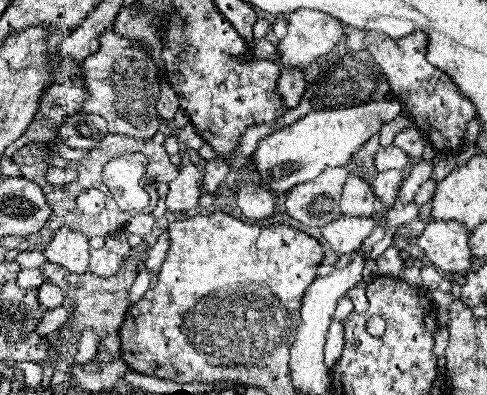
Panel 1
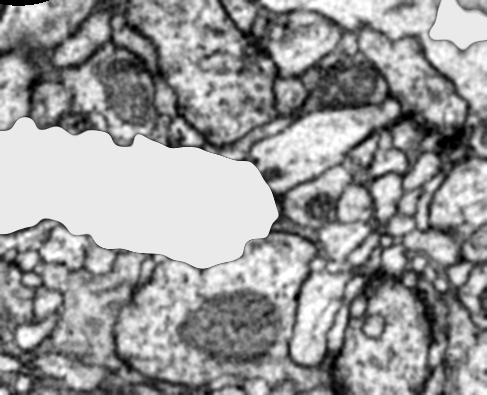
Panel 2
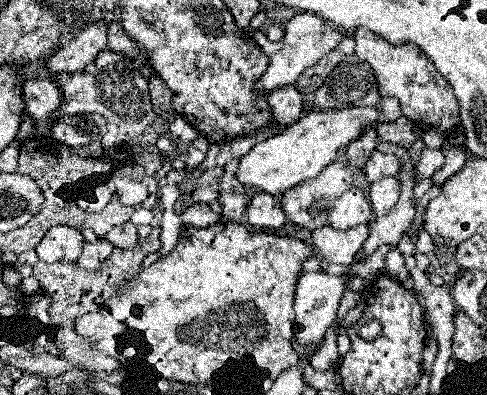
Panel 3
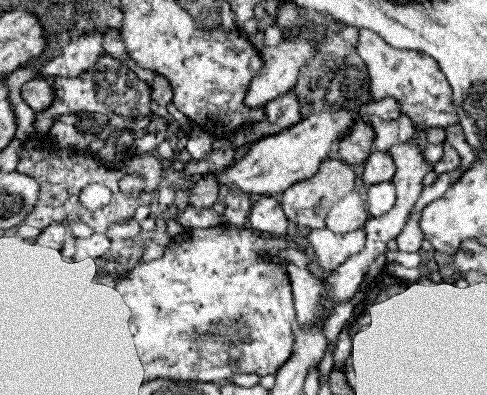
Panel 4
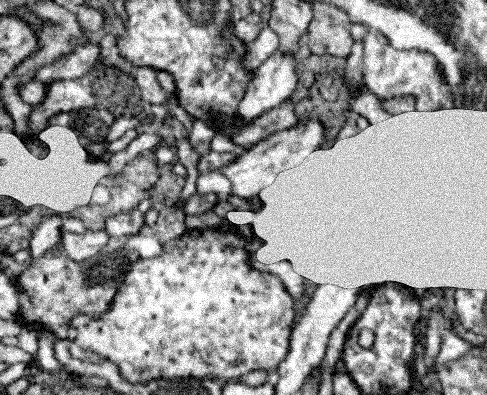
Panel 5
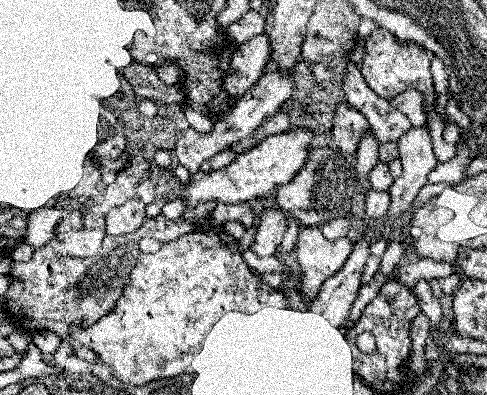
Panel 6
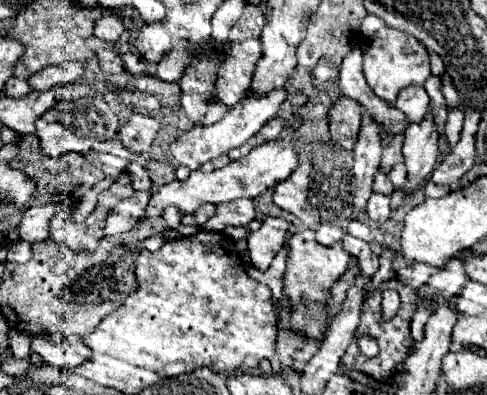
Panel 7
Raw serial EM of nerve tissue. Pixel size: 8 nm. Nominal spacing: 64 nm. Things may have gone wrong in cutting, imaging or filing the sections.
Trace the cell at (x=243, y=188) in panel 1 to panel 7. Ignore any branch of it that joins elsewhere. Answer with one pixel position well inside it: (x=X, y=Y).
(x=265, y=244)

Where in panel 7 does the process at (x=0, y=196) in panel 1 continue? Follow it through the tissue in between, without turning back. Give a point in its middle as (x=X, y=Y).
(x=2, y=191)

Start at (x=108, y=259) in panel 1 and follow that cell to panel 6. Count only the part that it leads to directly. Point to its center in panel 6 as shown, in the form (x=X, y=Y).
(x=80, y=243)

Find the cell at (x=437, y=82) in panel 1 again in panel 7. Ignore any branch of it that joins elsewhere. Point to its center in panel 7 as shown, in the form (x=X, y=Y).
(x=392, y=60)

